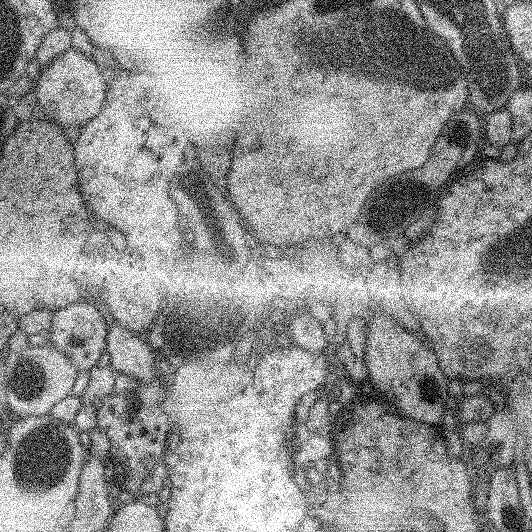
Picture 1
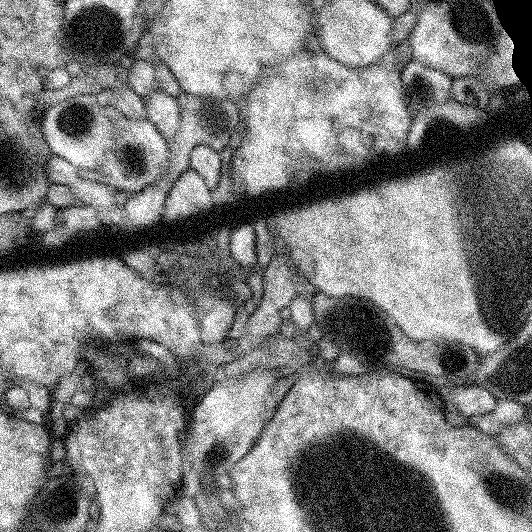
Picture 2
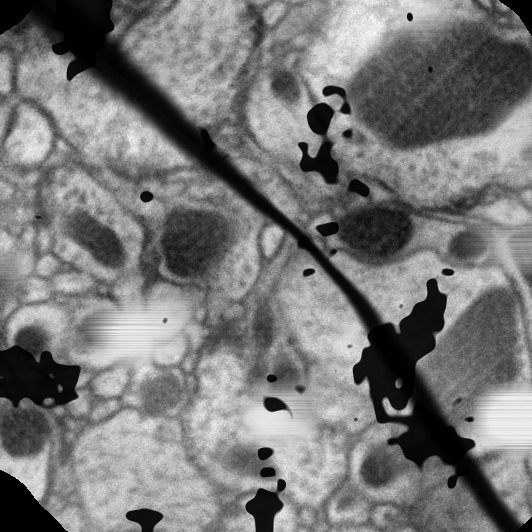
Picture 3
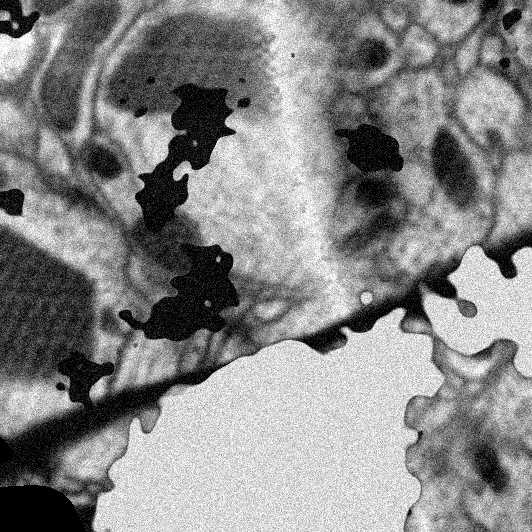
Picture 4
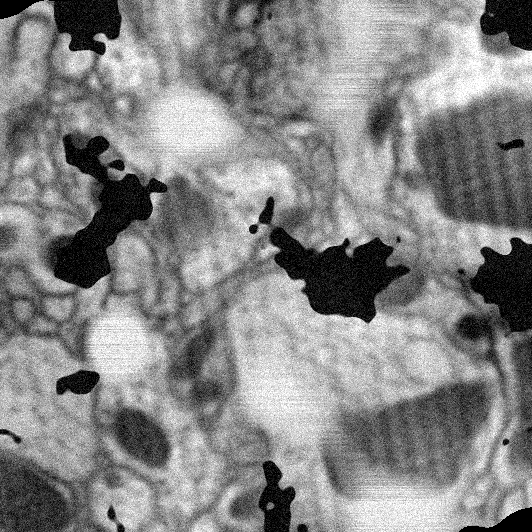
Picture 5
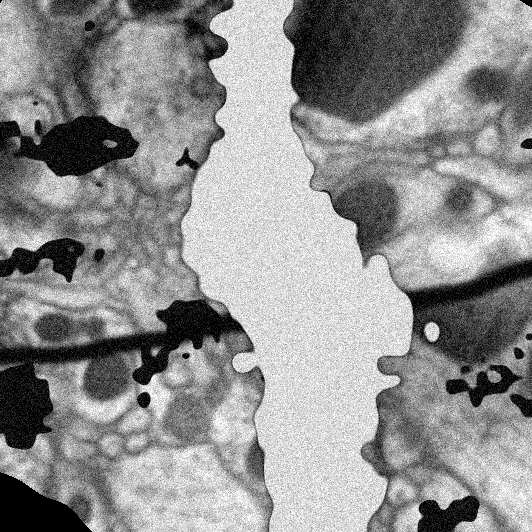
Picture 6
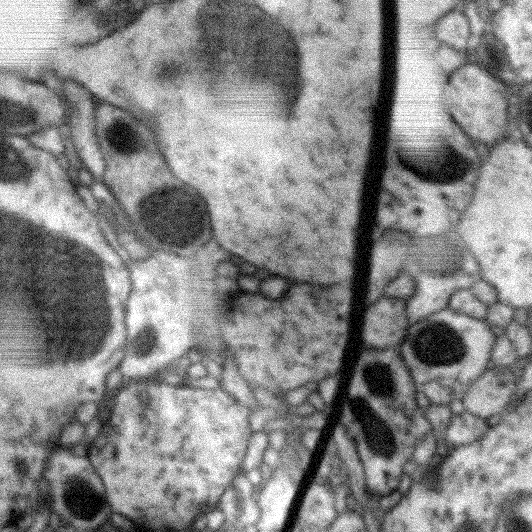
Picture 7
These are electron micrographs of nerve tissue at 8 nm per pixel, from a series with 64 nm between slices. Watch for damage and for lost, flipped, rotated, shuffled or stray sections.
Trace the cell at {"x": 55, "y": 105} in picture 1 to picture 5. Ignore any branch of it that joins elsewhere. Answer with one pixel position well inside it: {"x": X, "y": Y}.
{"x": 121, "y": 503}

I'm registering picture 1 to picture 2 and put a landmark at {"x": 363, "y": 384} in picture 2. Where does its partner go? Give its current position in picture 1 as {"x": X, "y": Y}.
{"x": 441, "y": 225}

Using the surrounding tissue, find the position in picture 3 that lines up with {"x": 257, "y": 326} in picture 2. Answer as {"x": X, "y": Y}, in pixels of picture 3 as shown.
{"x": 281, "y": 201}

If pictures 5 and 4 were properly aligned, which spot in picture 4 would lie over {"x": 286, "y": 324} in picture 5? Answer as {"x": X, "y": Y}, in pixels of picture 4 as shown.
{"x": 283, "y": 236}

